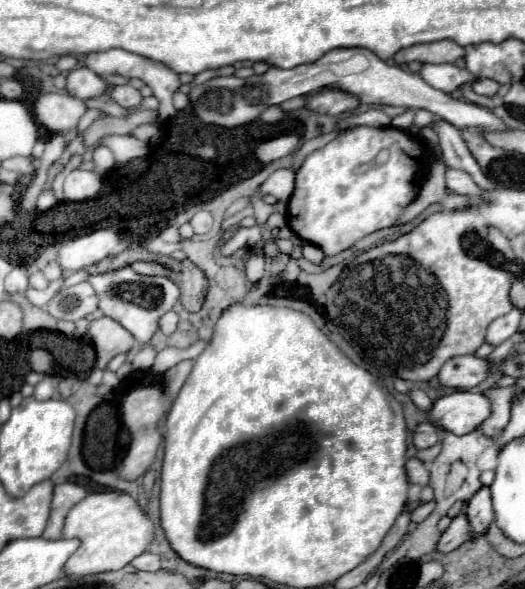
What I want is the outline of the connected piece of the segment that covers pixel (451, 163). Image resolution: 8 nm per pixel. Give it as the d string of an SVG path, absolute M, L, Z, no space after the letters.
M438 120L432 122L432 128L438 132L440 136L440 150L444 156L444 164L448 168L456 168L456 170L464 170L466 174L472 176L472 180L482 188L482 190L494 190L498 188L480 168L480 164L476 162L476 158L470 154L466 142L462 140L462 134L458 128L454 128L452 124Z

